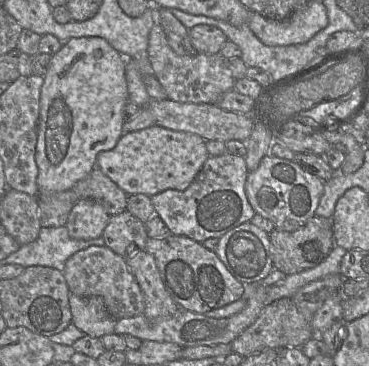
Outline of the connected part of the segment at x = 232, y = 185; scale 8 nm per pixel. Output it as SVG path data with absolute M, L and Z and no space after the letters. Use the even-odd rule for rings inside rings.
M229 153L220 156L209 156L187 189L183 191L164 190L150 196L151 203L155 213L162 219L173 235L186 236L200 243L209 238L220 238L229 230L245 222L250 222L256 214L247 199L245 191L248 173L244 157Z

